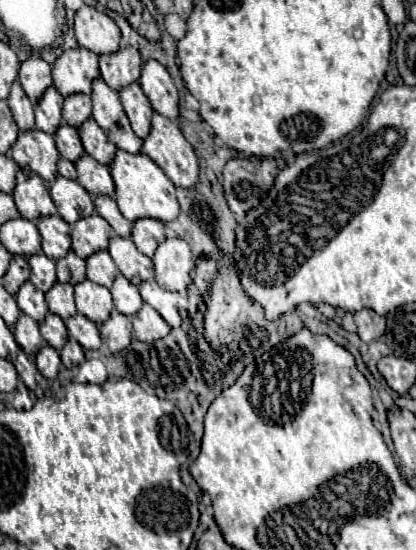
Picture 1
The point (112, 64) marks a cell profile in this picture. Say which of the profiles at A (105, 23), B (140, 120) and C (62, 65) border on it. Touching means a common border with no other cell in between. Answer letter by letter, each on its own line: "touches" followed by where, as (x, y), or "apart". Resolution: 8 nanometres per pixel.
A: touches (110, 53)
B: touches (127, 85)
C: touches (98, 65)

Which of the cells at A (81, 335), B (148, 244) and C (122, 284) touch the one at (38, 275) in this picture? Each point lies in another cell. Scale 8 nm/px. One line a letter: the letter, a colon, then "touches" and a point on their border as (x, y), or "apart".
A: apart
B: apart
C: apart

